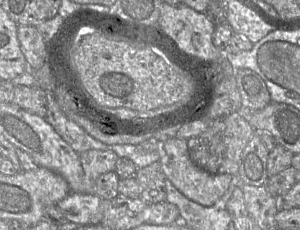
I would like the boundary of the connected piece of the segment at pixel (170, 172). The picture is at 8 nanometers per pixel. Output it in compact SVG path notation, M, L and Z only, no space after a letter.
M185 139L166 140L159 163L166 178L185 197L206 207L214 205L233 180L233 175L212 174L194 164Z

